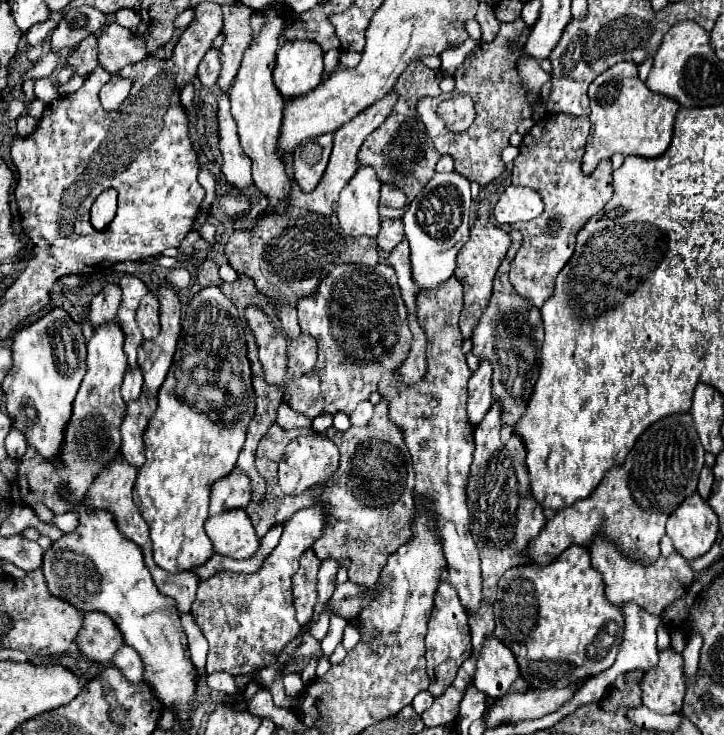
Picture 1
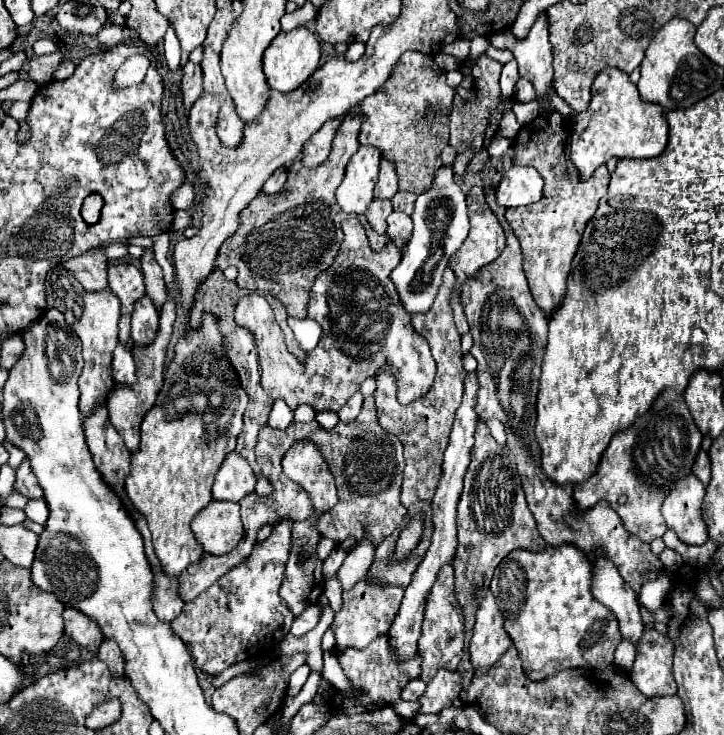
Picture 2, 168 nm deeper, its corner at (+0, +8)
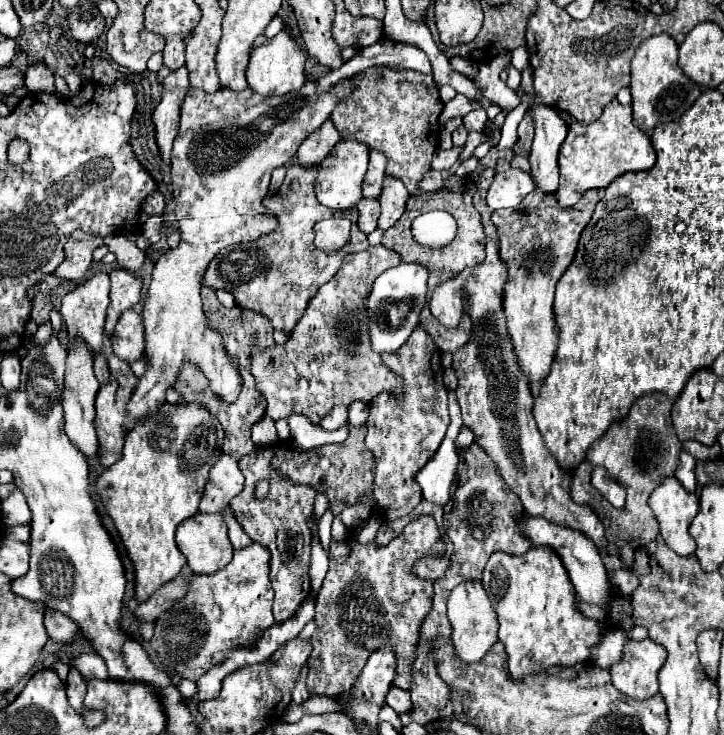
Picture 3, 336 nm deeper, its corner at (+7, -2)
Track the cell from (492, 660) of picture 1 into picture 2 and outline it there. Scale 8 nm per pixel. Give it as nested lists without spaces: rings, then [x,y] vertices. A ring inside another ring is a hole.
[[[491,592],[477,594],[479,610],[473,628],[473,638],[469,642],[471,664],[475,670],[491,668],[509,650],[511,638],[503,628],[503,616]]]

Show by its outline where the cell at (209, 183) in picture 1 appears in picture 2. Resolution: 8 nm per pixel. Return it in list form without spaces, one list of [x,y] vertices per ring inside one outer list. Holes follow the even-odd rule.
[[[183,184],[179,190],[173,192],[173,204],[177,210],[187,210],[191,208],[195,196],[197,196],[197,188],[193,184]]]

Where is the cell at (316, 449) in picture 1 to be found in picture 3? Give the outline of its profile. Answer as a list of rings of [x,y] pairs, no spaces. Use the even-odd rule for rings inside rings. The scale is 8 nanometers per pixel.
[[[254,448],[254,452],[240,458],[240,470],[246,478],[244,490],[230,500],[230,508],[250,536],[252,542],[264,544],[270,550],[270,582],[274,588],[274,618],[276,622],[284,622],[294,616],[298,606],[310,596],[310,580],[308,580],[308,564],[310,564],[310,532],[308,532],[308,516],[314,510],[316,490],[304,484],[290,484],[284,476],[274,476],[270,472],[272,450],[270,448]],[[260,480],[268,480],[270,490],[266,498],[256,498],[256,484]]]

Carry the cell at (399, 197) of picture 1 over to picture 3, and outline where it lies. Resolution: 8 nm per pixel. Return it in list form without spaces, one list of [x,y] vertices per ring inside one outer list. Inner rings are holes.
[[[370,150],[370,164],[362,182],[362,194],[366,198],[378,198],[384,176],[386,176],[386,156],[382,156],[382,152],[378,150]]]

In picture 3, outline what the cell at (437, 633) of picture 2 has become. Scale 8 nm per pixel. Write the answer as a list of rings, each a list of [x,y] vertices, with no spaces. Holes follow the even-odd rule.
[[[420,516],[412,520],[404,532],[394,538],[386,546],[378,546],[376,542],[370,544],[360,544],[356,536],[346,536],[344,542],[336,542],[334,538],[330,540],[330,554],[328,554],[328,572],[324,576],[324,584],[316,596],[316,632],[312,634],[312,654],[308,658],[308,676],[306,676],[306,686],[310,694],[326,696],[326,698],[338,698],[358,678],[358,672],[364,668],[366,660],[372,652],[378,648],[390,646],[392,652],[396,654],[396,676],[394,676],[394,686],[408,690],[410,688],[410,666],[412,666],[412,656],[418,644],[418,630],[424,620],[424,614],[430,610],[430,596],[432,596],[432,582],[426,578],[418,578],[412,574],[412,566],[416,560],[430,556],[430,554],[442,554],[444,552],[444,540],[440,538],[438,526],[432,516]]]

